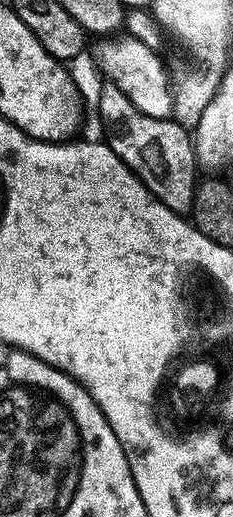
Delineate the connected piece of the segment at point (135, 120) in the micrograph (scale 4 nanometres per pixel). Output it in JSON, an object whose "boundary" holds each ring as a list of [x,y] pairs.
{"boundary":[[[108,83],[102,86],[97,93],[97,113],[105,124],[104,136],[111,151],[115,151],[115,155],[119,155],[123,163],[127,163],[130,171],[168,209],[182,215],[188,214],[192,210],[199,184],[197,150],[193,148],[190,130],[180,125],[176,119],[155,119],[151,115],[143,115],[143,111],[139,111],[139,107],[135,107],[131,99],[127,99],[127,95],[119,91],[119,87]]]}

